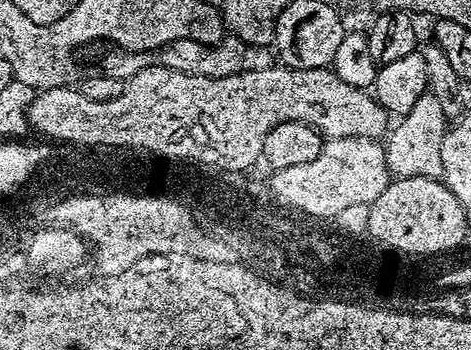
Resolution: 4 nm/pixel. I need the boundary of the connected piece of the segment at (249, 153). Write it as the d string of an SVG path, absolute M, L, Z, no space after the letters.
M149 65L142 68L140 71L135 71L133 75L127 76L122 93L118 97L113 97L108 101L90 101L88 97L84 97L82 92L75 86L55 87L49 91L39 92L33 98L32 104L29 105L26 112L29 128L34 132L37 131L40 135L45 135L48 139L61 139L61 144L69 145L68 143L81 143L81 148L87 149L90 146L105 146L107 143L118 144L136 144L136 146L144 146L153 149L153 151L165 152L168 155L178 155L185 160L192 160L207 164L209 168L220 168L224 172L235 171L241 173L251 172L250 169L257 162L261 162L264 154L264 146L266 145L266 133L270 133L270 129L274 129L274 125L282 125L286 121L298 121L310 125L316 131L320 132L325 140L329 139L375 139L383 140L390 131L389 112L385 111L375 94L371 90L363 87L355 87L354 85L346 85L346 81L342 81L331 69L323 67L322 69L294 69L293 67L285 67L283 65L273 65L270 69L256 69L254 71L243 71L237 75L230 77L198 77L190 73L182 73L175 71L169 67L159 65Z

